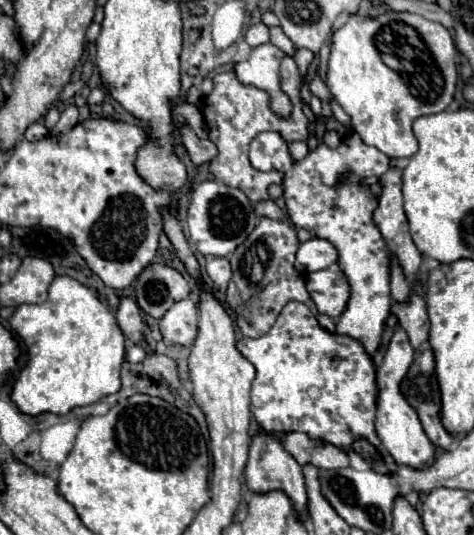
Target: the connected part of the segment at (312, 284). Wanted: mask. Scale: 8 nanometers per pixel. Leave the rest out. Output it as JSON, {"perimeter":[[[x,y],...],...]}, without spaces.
{"perimeter":[[[338,266],[318,270],[306,276],[306,288],[320,314],[338,318],[348,302],[348,282]]]}

